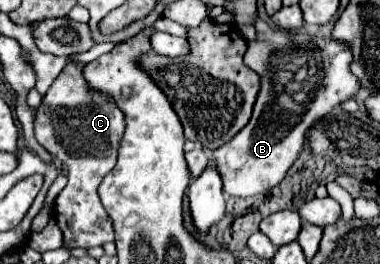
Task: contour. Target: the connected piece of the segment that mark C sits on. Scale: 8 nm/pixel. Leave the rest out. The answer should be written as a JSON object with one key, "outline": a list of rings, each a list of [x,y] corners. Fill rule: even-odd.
{"outline":[[[69,59],[61,75],[43,95],[41,105],[35,109],[35,137],[37,141],[67,167],[67,185],[55,199],[55,221],[63,233],[65,247],[101,247],[113,241],[113,221],[103,209],[97,187],[101,179],[115,167],[117,151],[125,131],[125,115],[115,101],[89,89],[83,77],[85,63]],[[89,153],[89,155],[77,155]]]}

